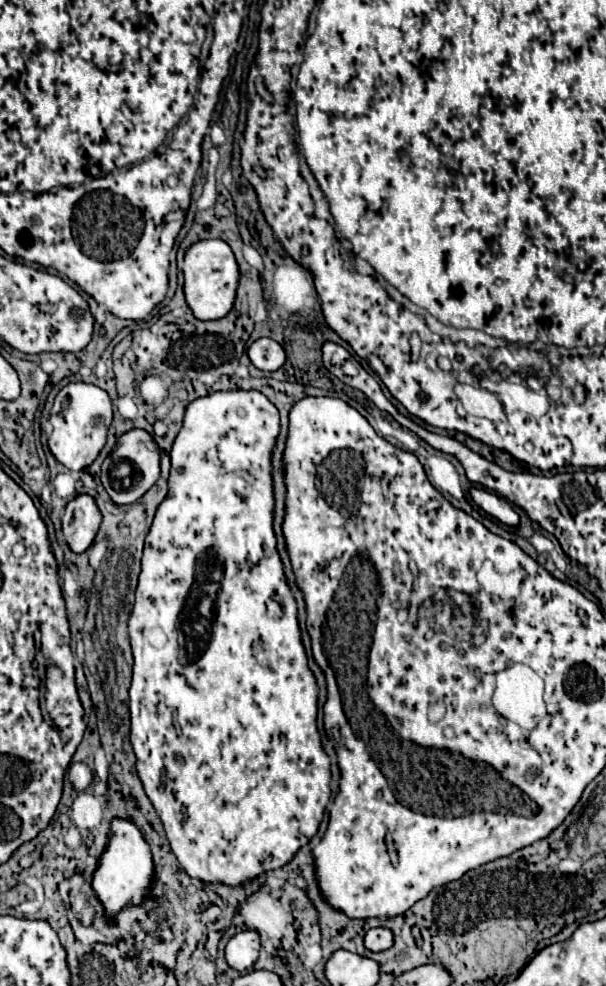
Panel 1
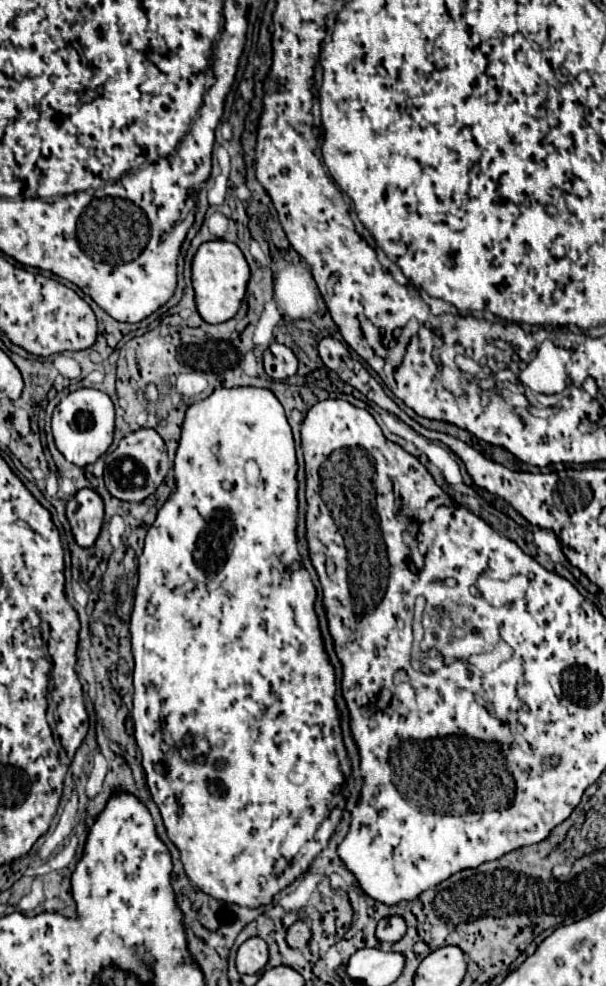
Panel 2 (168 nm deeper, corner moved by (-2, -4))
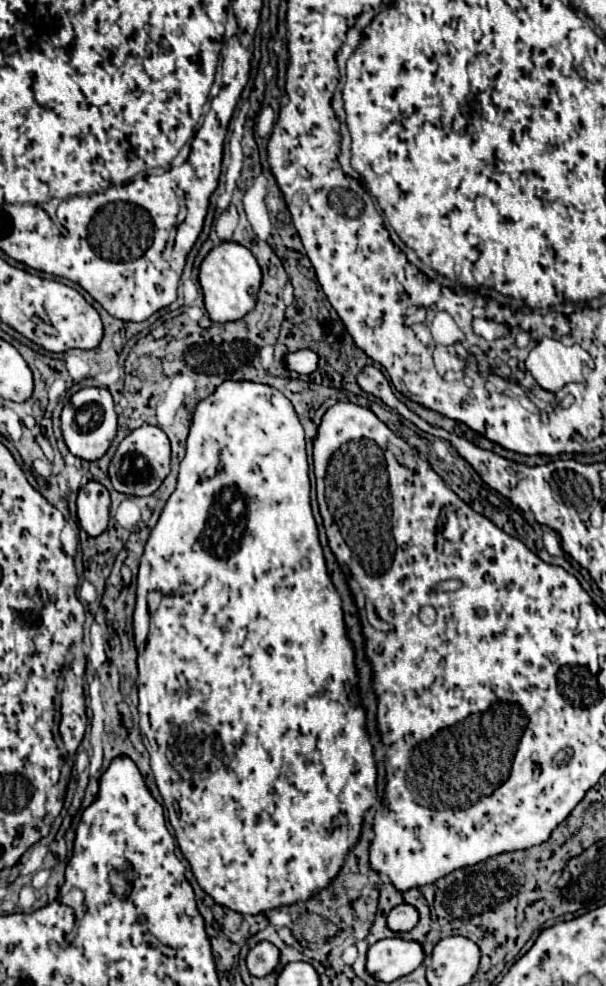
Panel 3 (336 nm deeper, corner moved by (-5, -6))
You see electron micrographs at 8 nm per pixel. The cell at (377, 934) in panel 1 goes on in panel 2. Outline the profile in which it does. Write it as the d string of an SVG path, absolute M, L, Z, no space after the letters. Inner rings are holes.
M387 916L387 918L379 920L379 924L377 924L377 938L381 942L401 940L405 932L407 932L407 924L401 916Z

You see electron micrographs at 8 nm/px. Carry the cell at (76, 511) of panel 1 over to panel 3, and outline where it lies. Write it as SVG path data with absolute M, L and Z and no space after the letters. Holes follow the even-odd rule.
M88 482L86 486L80 488L76 508L80 526L86 530L88 536L96 538L106 530L110 496L100 482Z

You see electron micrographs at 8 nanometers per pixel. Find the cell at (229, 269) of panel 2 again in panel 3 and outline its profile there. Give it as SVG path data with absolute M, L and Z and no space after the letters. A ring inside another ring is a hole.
M222 242L214 246L206 258L200 264L200 274L198 274L202 292L204 292L204 306L208 310L208 316L212 322L230 322L230 320L240 320L246 316L254 304L256 304L256 294L260 288L262 272L252 256L252 252L236 242Z

